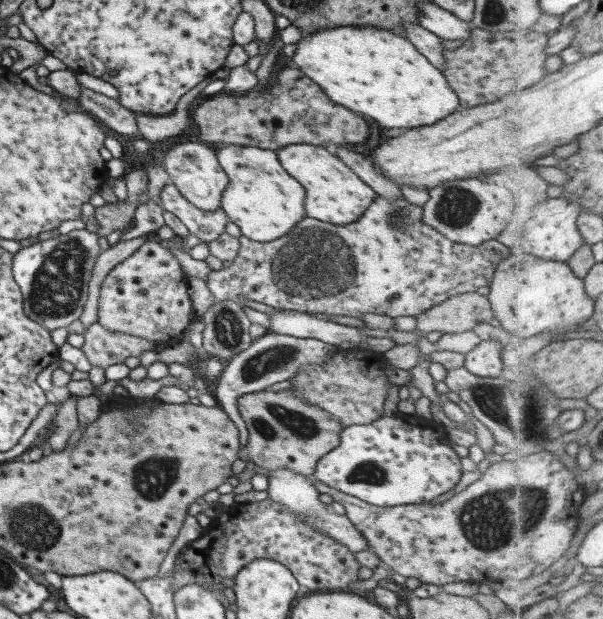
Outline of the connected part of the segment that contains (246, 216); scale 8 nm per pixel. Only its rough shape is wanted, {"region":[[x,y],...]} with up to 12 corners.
{"region":[[227,145],[220,208],[245,238],[305,217],[304,188],[276,151]]}

